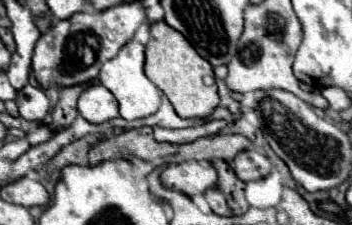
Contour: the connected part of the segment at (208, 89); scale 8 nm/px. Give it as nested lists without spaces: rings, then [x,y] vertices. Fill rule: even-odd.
[[[165,21],[149,23],[149,41],[145,45],[145,75],[165,93],[179,117],[207,117],[219,105],[213,67],[199,57],[193,45],[181,31],[169,27]]]

